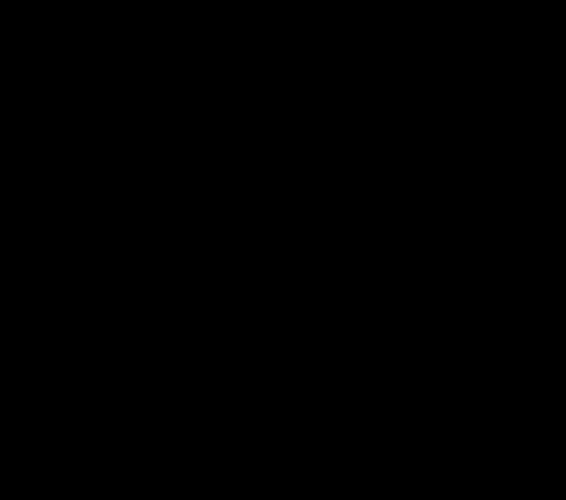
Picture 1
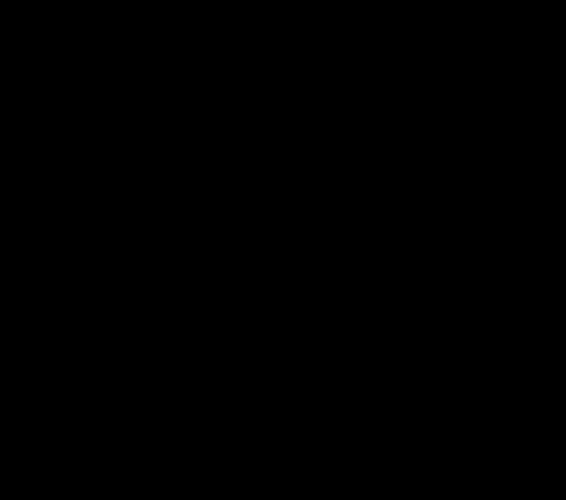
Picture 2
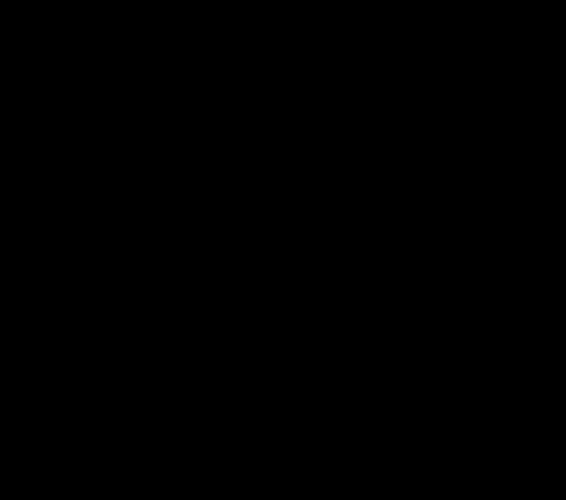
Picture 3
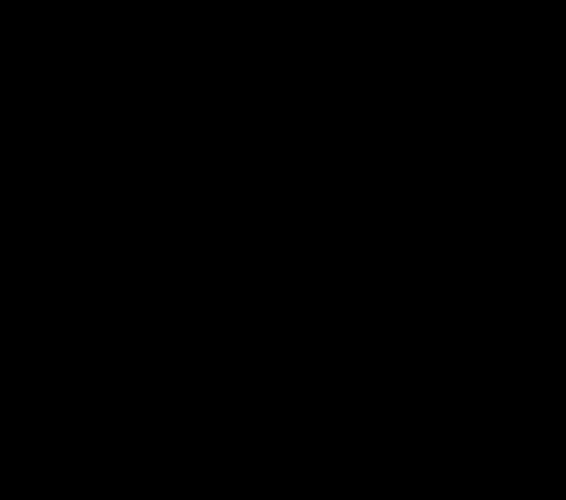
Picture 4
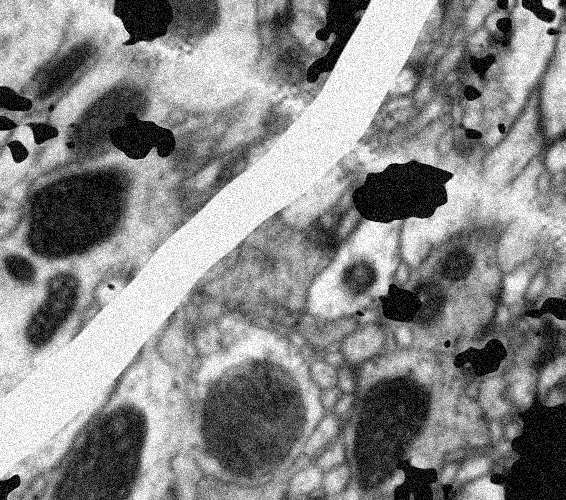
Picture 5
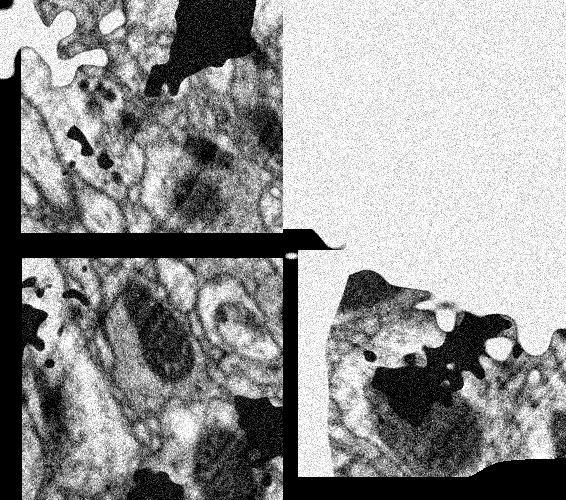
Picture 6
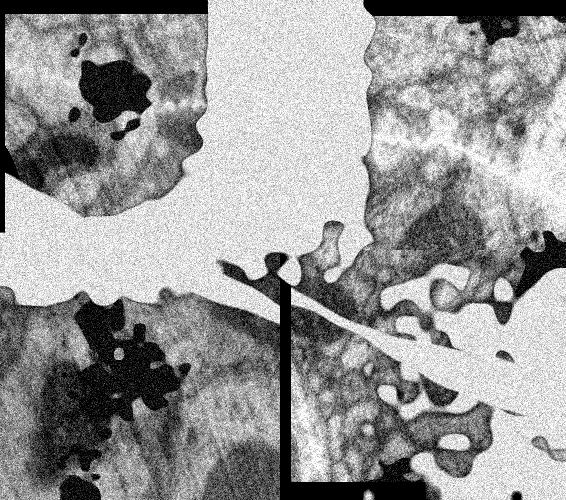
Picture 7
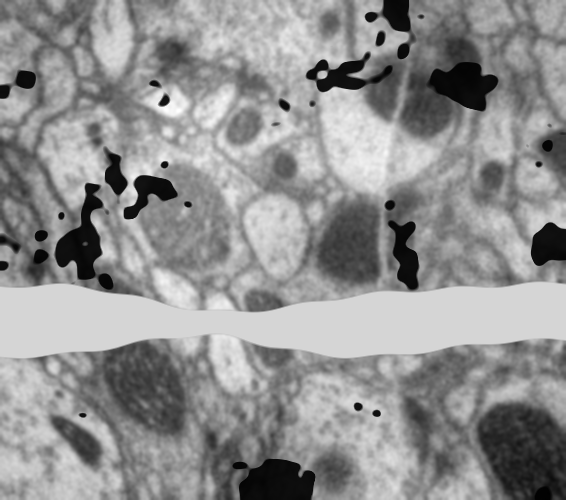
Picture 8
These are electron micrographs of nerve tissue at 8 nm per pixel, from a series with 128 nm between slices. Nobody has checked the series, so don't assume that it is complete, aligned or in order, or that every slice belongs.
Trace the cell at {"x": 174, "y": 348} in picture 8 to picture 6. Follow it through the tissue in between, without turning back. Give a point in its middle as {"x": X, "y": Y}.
{"x": 180, "y": 283}

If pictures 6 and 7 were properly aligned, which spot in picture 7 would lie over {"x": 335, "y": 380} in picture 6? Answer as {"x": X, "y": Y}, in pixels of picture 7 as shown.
{"x": 328, "y": 431}

